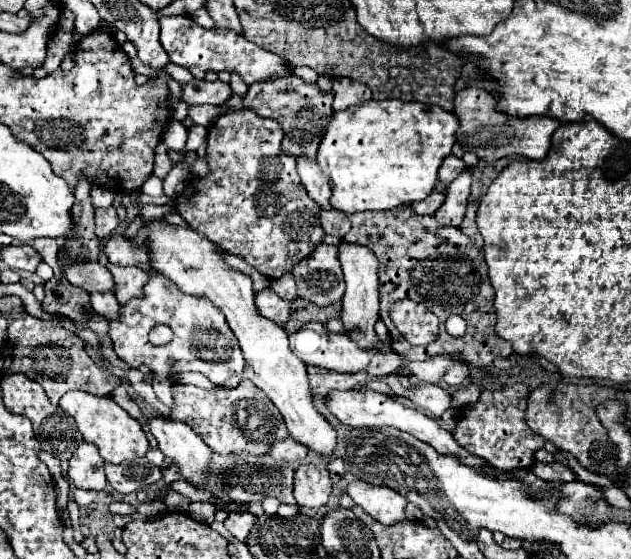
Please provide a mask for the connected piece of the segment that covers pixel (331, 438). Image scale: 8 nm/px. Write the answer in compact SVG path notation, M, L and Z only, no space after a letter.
M166 220L144 222L144 226L148 228L146 240L152 252L152 268L172 280L182 292L210 300L226 316L228 326L240 342L246 360L244 374L229 378L223 386L234 388L244 379L252 380L276 404L276 408L284 416L290 436L296 442L314 450L322 460L330 462L336 448L336 430L314 408L306 364L290 350L286 330L276 326L274 322L268 322L268 318L260 316L260 312L256 310L250 276L226 266L216 254L214 244L204 236L196 234L196 230L192 228L170 226Z

